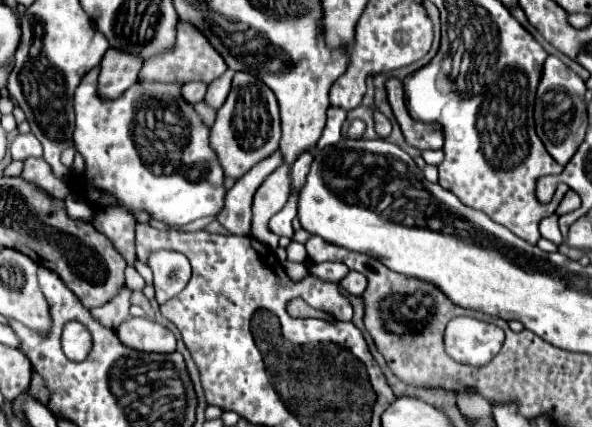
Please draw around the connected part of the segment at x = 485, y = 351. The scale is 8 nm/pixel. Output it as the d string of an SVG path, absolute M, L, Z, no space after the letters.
M456 317L444 333L446 353L464 365L482 367L490 363L504 343L504 331L492 323L472 317Z

